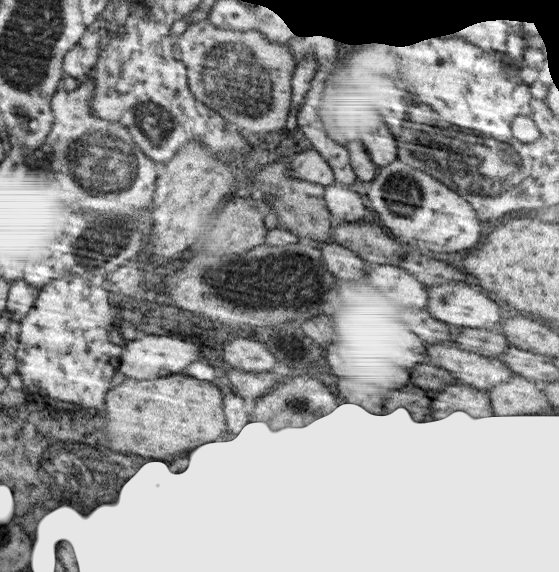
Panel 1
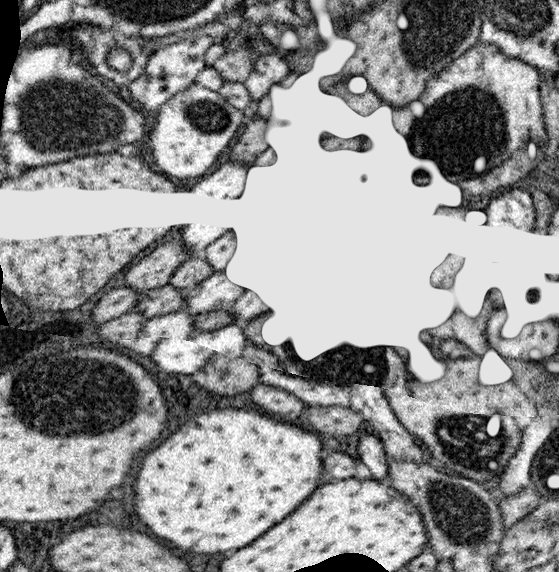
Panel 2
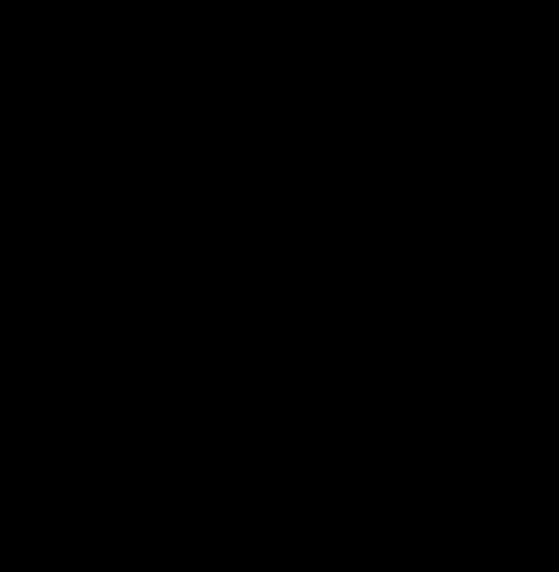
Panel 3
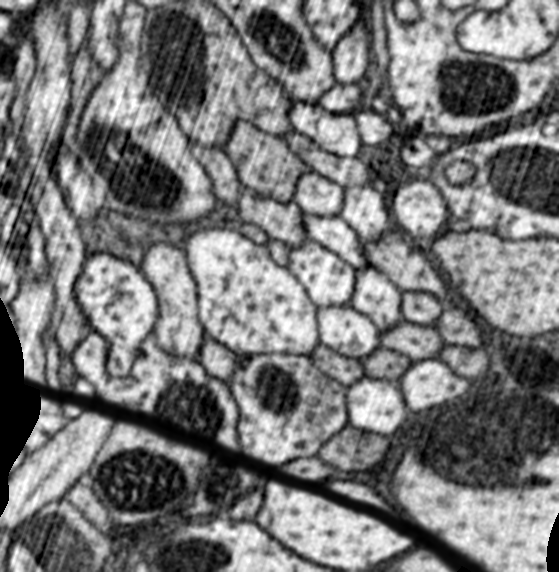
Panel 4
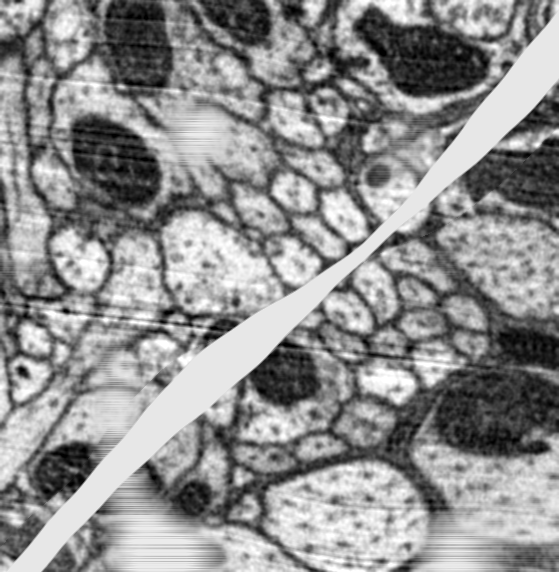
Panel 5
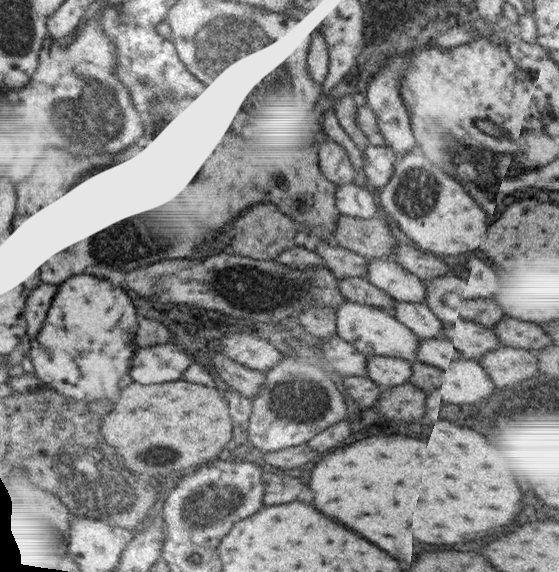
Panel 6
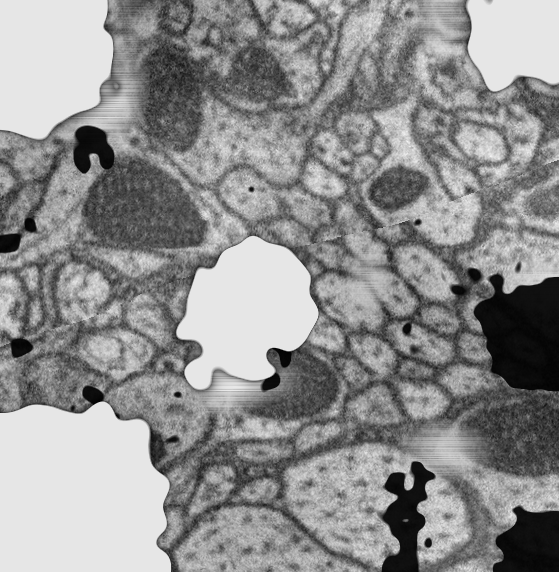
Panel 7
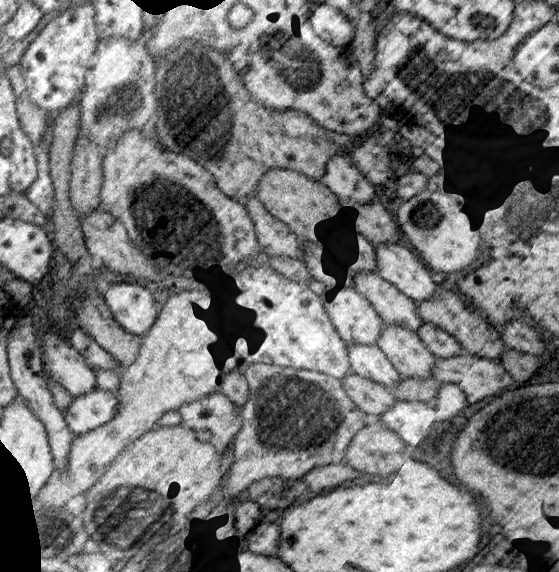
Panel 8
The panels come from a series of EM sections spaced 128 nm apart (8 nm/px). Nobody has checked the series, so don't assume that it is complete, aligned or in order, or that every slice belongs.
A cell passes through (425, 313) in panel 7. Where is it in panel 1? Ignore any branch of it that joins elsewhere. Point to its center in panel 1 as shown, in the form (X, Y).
(488, 342)

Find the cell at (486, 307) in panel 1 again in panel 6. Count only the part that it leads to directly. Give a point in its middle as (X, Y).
(454, 302)

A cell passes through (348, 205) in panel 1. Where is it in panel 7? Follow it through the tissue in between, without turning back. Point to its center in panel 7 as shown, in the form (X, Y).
(323, 183)

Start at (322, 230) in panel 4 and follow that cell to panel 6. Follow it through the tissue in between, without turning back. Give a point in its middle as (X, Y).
(415, 316)

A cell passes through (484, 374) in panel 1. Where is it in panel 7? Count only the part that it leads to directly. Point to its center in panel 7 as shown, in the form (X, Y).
(411, 340)

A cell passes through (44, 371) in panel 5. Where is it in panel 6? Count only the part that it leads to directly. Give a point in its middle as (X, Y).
(162, 363)

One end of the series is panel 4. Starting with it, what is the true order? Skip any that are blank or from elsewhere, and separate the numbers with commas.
4, 5, 8, 2, 7, 6, 1

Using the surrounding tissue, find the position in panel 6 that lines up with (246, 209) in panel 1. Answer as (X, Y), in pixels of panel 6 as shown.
(266, 221)

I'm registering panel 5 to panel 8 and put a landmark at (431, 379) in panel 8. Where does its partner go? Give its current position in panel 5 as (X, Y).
(415, 338)

